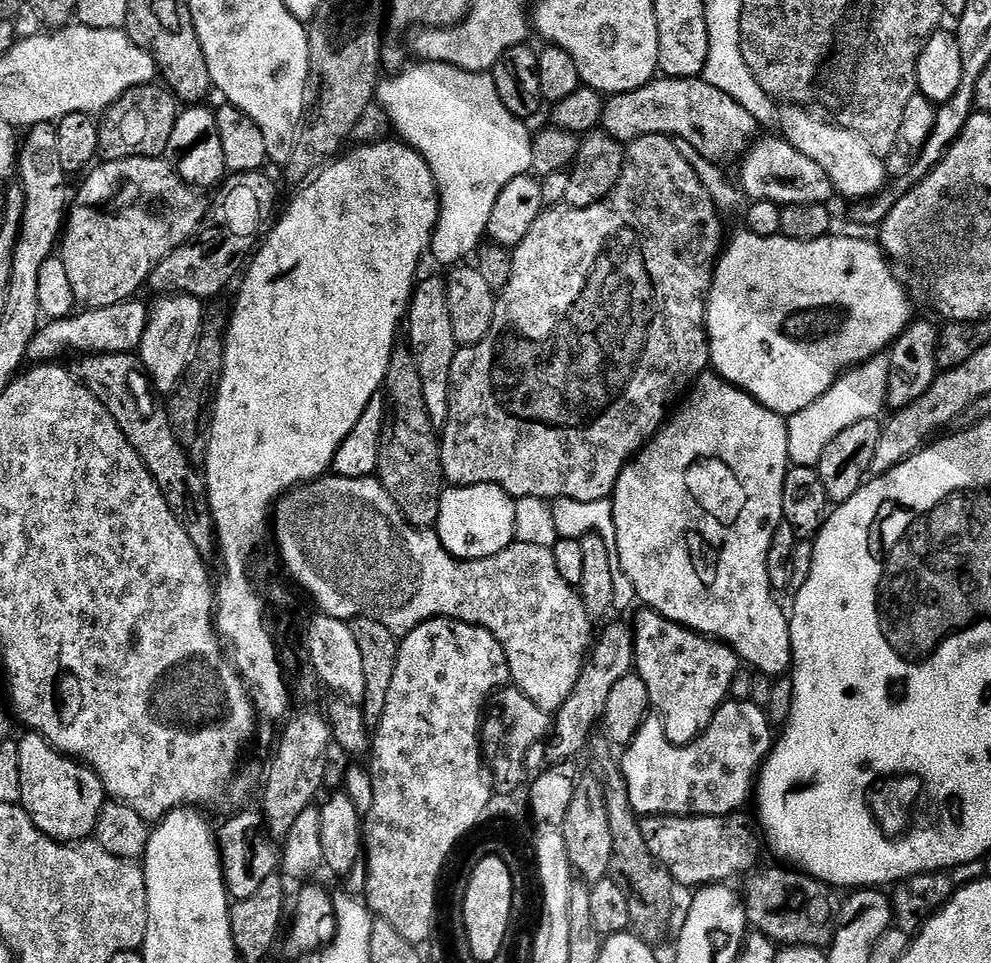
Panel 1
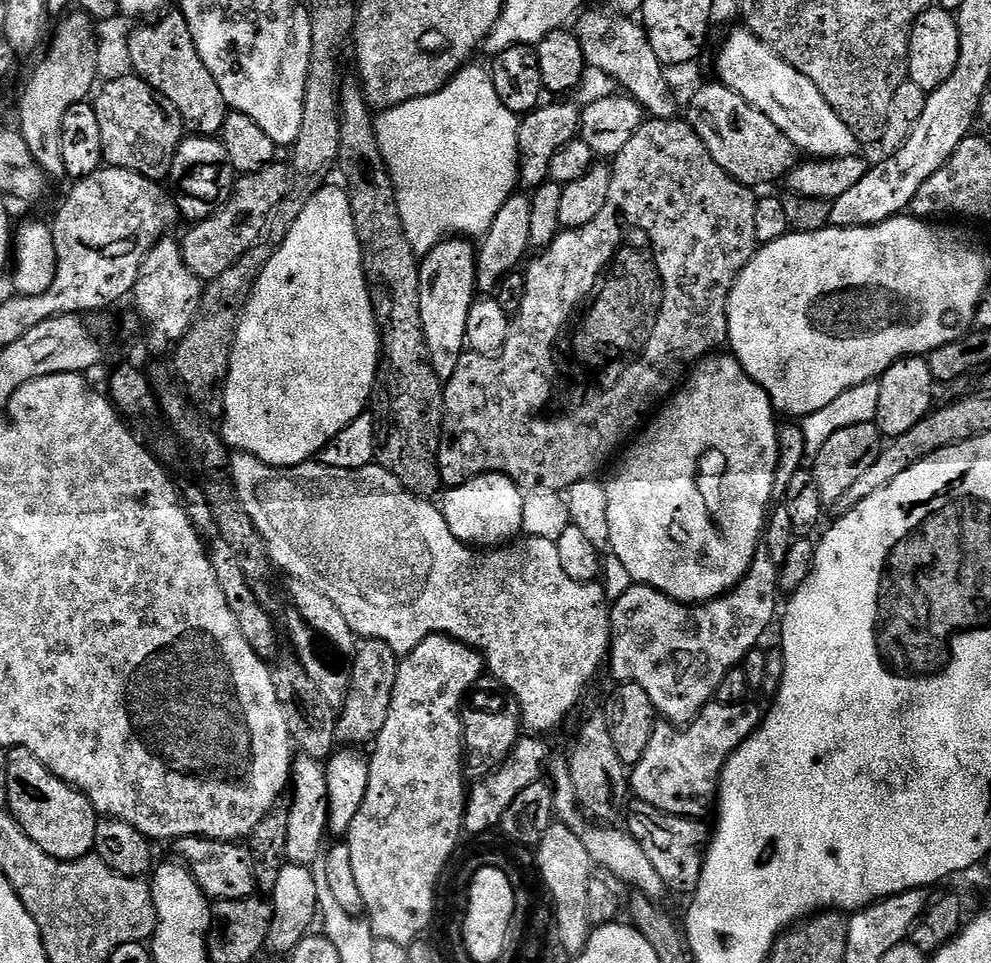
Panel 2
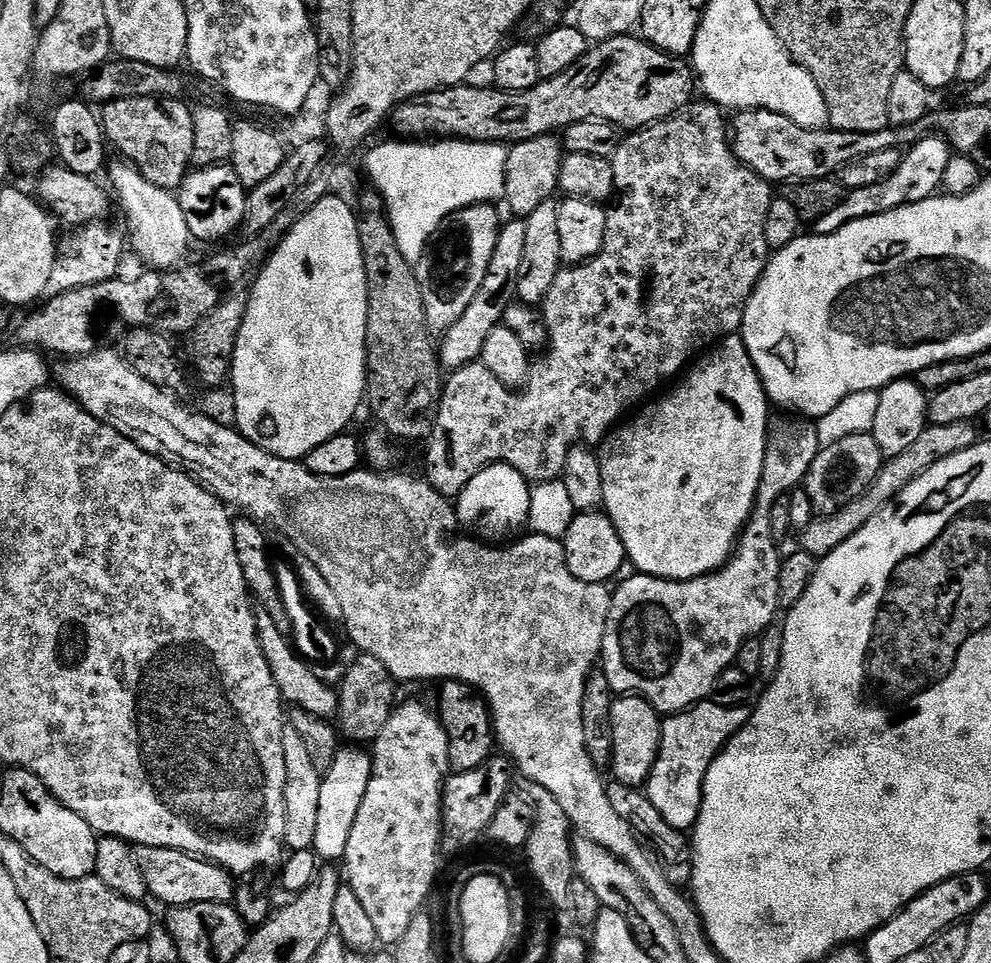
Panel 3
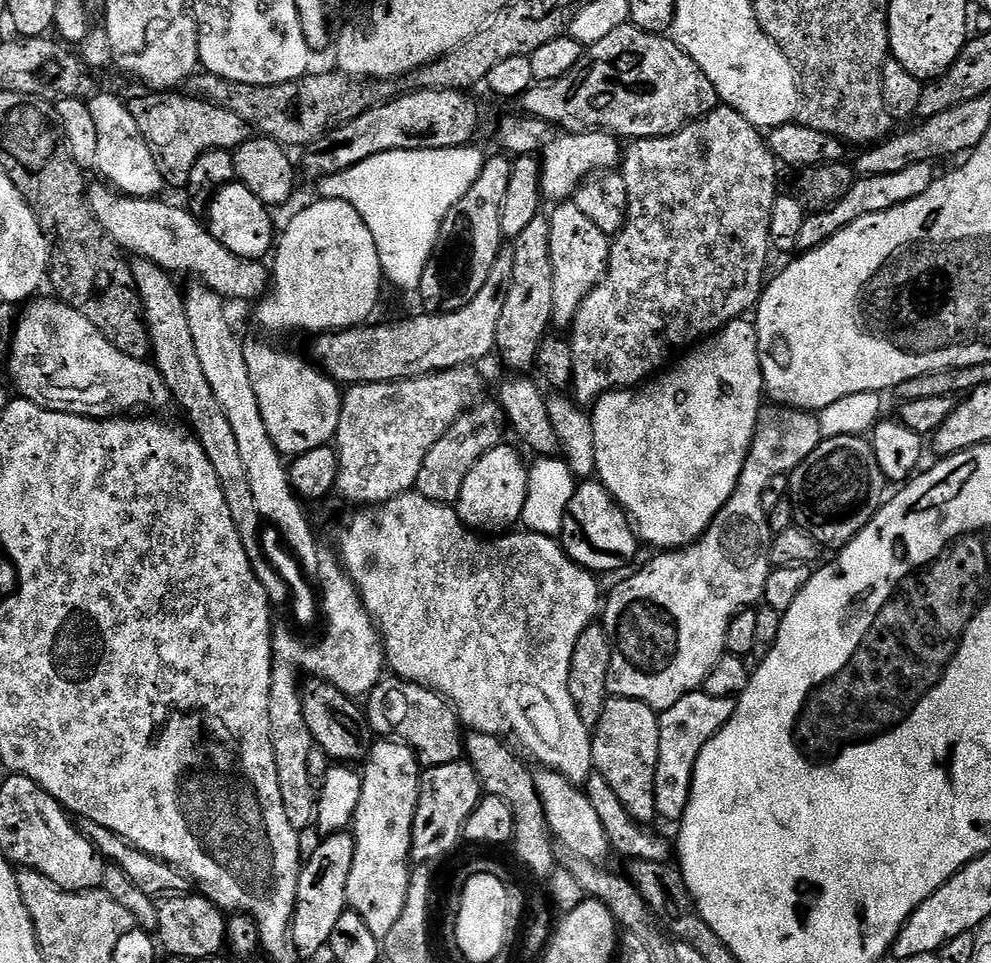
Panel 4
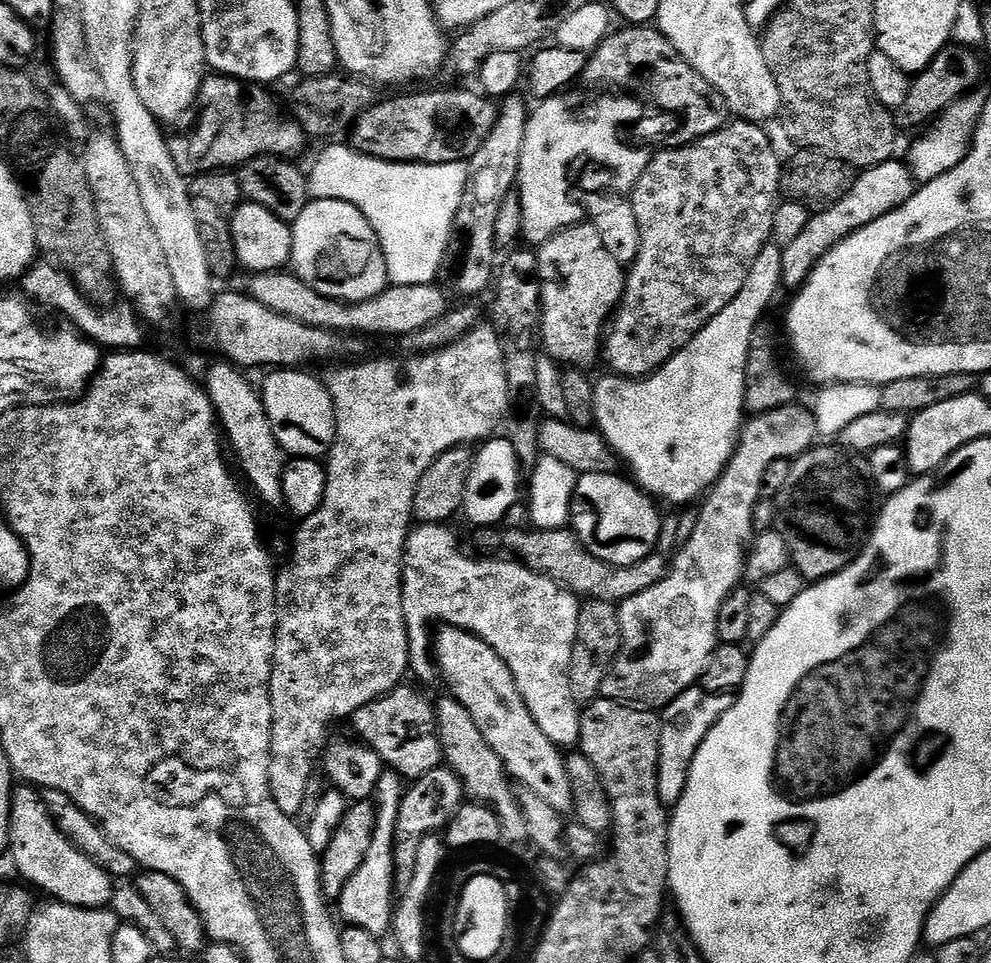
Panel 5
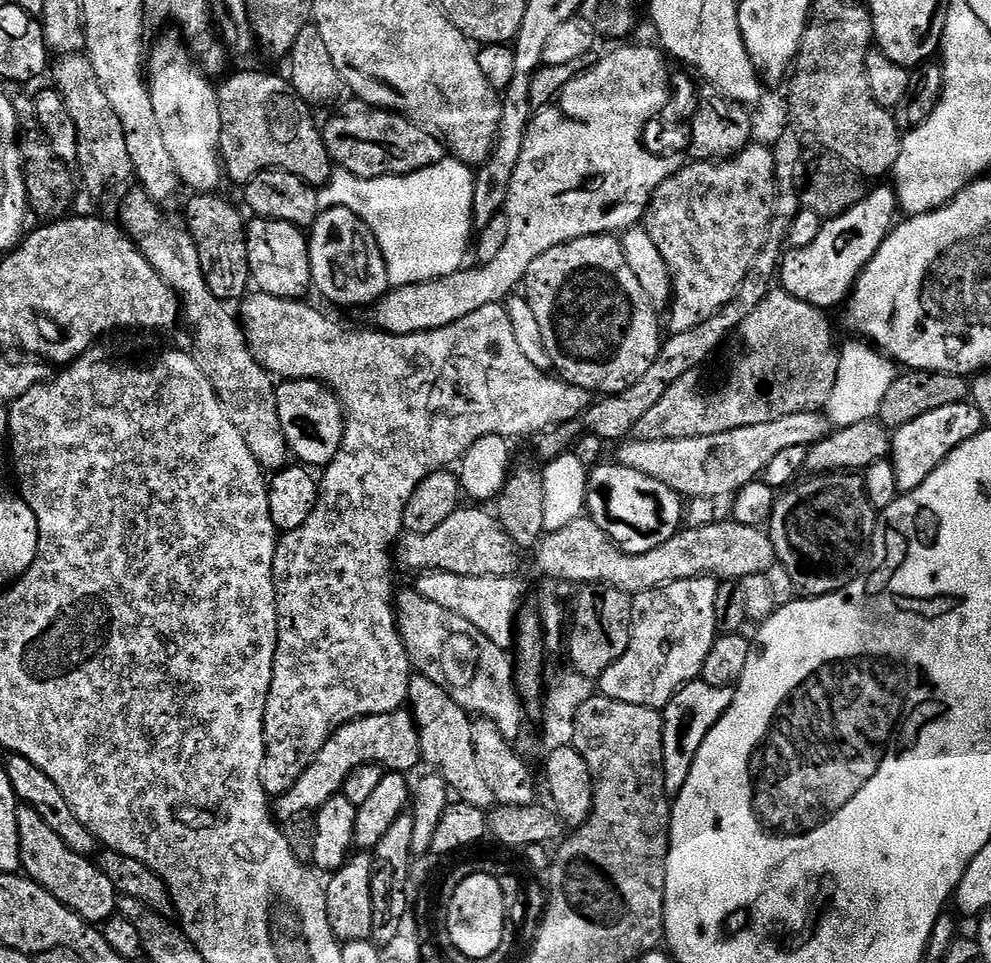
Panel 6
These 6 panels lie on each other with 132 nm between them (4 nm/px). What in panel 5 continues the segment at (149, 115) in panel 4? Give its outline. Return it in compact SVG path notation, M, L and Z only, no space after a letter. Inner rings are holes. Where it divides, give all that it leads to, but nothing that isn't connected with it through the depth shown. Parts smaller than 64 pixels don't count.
M205 75L200 87L198 112L200 121L185 136L172 136L168 146L174 166L185 178L205 172L236 170L241 164L259 156L296 158L304 148L306 137L300 123L291 115L280 113L276 100L263 84L236 80L232 76Z

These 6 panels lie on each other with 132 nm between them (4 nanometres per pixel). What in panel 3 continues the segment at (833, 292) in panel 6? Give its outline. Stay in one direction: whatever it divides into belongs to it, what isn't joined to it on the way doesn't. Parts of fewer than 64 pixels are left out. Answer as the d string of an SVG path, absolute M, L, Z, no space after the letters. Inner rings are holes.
M947 151L924 152L920 156L920 160L915 160L914 157L905 155L900 161L899 168L890 178L886 178L882 183L874 186L851 189L839 204L835 204L829 212L811 221L811 231L818 236L834 234L844 224L849 224L862 218L877 216L878 214L886 214L890 210L913 204L919 200L927 200L941 187L948 158L949 153Z

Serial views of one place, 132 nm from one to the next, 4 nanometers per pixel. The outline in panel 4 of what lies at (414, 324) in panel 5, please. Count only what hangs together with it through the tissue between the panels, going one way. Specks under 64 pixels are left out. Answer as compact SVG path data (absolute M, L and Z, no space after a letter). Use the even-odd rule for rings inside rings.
M99 183L89 185L87 189L88 204L95 214L96 220L104 228L104 232L123 251L127 253L130 251L131 255L153 261L170 274L177 274L176 272L194 274L199 281L205 283L208 288L212 288L228 302L232 302L232 300L253 300L256 302L267 297L270 291L269 265L267 268L267 263L258 260L244 260L238 254L230 254L230 250L226 250L226 246L222 246L222 242L218 242L218 238L210 235L207 225L201 219L199 222L196 217L192 216L194 214L189 209L186 211L178 206L164 204L158 198L128 197L114 191L105 183Z

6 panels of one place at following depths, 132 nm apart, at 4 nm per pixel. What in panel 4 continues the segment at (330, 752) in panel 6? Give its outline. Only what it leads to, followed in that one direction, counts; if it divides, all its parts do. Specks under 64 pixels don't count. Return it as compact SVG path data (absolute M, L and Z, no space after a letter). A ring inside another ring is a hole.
M399 678L381 680L367 697L366 715L368 727L377 737L399 740L410 746L424 768L446 766L465 755L466 736L455 709L443 696L420 684Z

